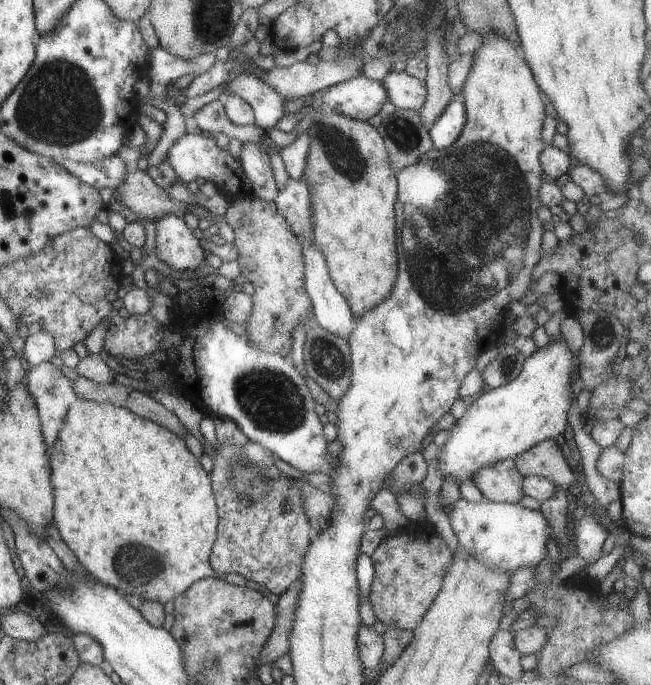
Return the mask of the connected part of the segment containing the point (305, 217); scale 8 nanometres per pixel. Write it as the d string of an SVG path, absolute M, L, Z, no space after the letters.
M289 177L284 188L279 192L277 208L290 230L306 244L313 241L313 222L311 219L311 194L302 178Z

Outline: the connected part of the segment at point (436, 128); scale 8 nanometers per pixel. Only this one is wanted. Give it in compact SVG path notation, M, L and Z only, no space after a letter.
M454 97L452 102L446 106L446 110L440 114L436 124L430 129L433 148L440 151L452 146L464 130L465 122L465 101L461 97Z

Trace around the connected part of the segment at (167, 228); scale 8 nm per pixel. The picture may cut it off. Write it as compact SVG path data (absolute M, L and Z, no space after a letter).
M165 214L155 223L157 257L174 272L195 272L204 266L206 254L183 217Z

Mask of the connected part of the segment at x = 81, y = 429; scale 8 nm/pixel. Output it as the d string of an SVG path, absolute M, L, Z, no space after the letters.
M77 398L68 408L66 418L58 432L58 438L52 444L49 455L51 458L50 480L54 491L53 522L79 563L93 578L100 580L106 586L114 587L123 594L136 595L164 604L186 592L198 580L215 576L209 558L214 542L216 542L216 536L218 536L218 505L215 501L209 472L202 467L200 461L193 452L190 452L184 439L180 436L152 420L134 414L127 408L114 406L109 402L94 402Z

